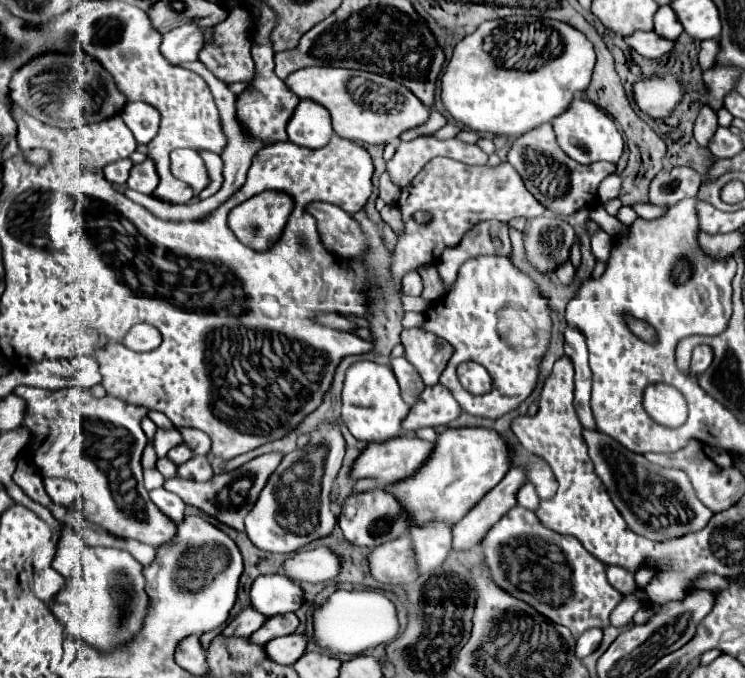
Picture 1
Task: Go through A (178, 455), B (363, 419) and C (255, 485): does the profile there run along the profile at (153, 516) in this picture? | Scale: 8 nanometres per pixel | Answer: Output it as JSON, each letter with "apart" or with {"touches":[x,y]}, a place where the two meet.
{"A":"apart","B":"apart","C":"apart"}

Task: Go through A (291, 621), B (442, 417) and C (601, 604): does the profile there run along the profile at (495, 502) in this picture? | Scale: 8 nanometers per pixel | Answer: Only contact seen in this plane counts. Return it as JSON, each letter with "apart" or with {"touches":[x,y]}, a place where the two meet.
{"A":"apart","B":"apart","C":{"touches":[495,523]}}

